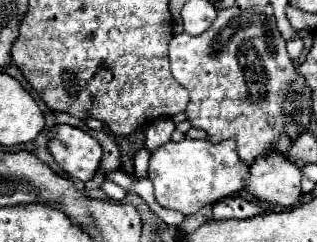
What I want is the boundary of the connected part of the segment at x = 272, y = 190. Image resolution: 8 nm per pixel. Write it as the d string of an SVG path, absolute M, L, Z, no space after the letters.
M279 153L261 157L251 169L245 189L259 201L293 207L301 201L301 171Z

